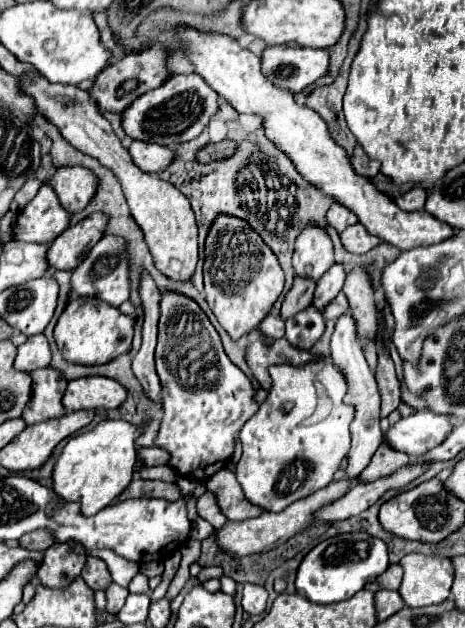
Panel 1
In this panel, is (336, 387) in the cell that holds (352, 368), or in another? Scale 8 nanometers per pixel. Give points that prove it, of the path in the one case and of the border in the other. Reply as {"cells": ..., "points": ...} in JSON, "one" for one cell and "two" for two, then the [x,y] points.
{"cells":"two","points":[[332,362],[336,364],[336,367],[340,368],[340,371],[343,371],[344,379],[347,379],[348,392],[345,399],[345,402],[347,404]]}

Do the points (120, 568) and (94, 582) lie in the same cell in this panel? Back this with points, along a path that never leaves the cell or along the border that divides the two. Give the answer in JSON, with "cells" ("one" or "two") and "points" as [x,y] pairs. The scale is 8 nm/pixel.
{"cells":"two","points":[[88,555],[102,558],[107,563],[107,566],[109,567],[112,576],[112,582]]}

